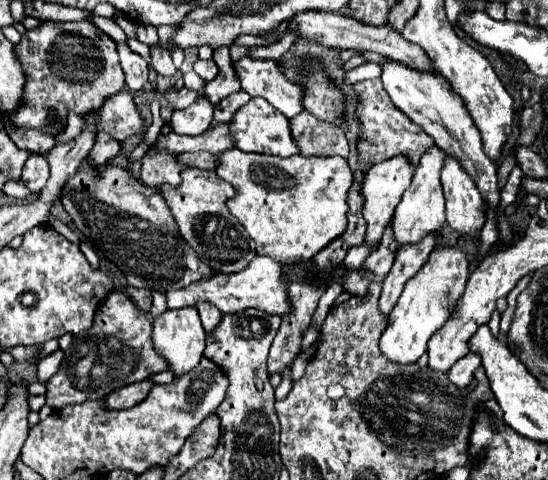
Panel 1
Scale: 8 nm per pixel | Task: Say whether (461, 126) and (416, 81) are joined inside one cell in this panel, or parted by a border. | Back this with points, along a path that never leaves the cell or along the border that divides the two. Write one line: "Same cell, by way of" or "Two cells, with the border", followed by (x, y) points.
Same cell, by way of (446, 110)

